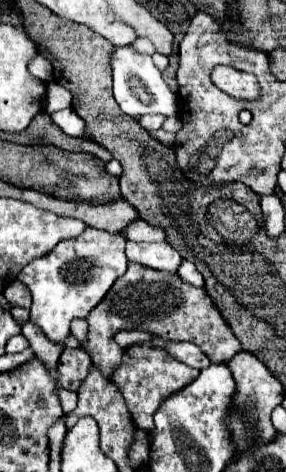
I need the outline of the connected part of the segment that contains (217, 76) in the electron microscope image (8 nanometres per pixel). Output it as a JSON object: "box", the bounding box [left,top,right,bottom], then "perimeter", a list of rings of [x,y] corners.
{"box":[211,65,259,99],"perimeter":[[[219,65],[213,69],[211,79],[219,89],[229,93],[231,97],[237,97],[237,99],[257,99],[259,97],[257,79],[251,73],[243,73],[233,67]]]}

